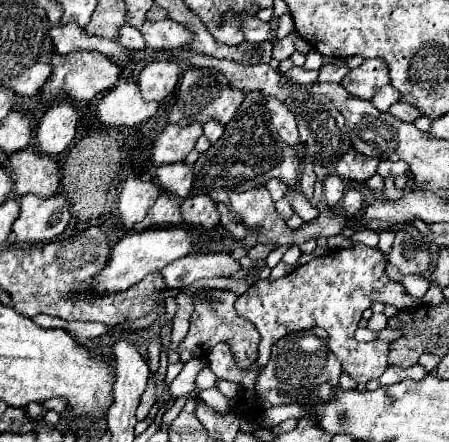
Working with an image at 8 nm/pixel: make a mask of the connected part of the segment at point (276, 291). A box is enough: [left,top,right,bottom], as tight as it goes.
[209,243,421,411]

